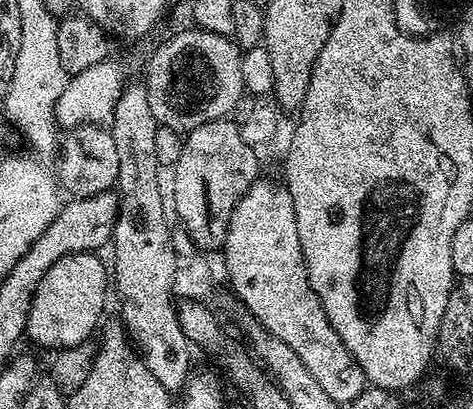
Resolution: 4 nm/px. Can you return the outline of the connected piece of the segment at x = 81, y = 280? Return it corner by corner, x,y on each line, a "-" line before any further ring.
70,253
57,259
57,263
45,271
45,279
41,279
31,297
26,336
50,351
67,349
88,340
103,313
107,289
109,293
109,269
103,266
99,255

